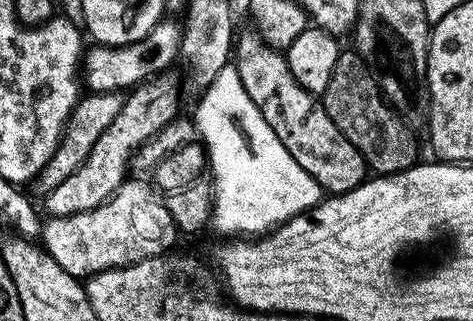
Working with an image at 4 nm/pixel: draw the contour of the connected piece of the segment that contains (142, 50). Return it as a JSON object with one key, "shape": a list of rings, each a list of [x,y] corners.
{"shape":[[[169,20],[160,21],[146,37],[129,46],[93,45],[82,58],[83,85],[92,92],[124,92],[129,88],[135,88],[139,86],[140,83],[149,81],[165,73],[165,71],[169,69],[168,65],[170,65],[172,61],[175,63],[180,57],[180,35],[182,33],[182,26],[179,21],[168,21]]]}

